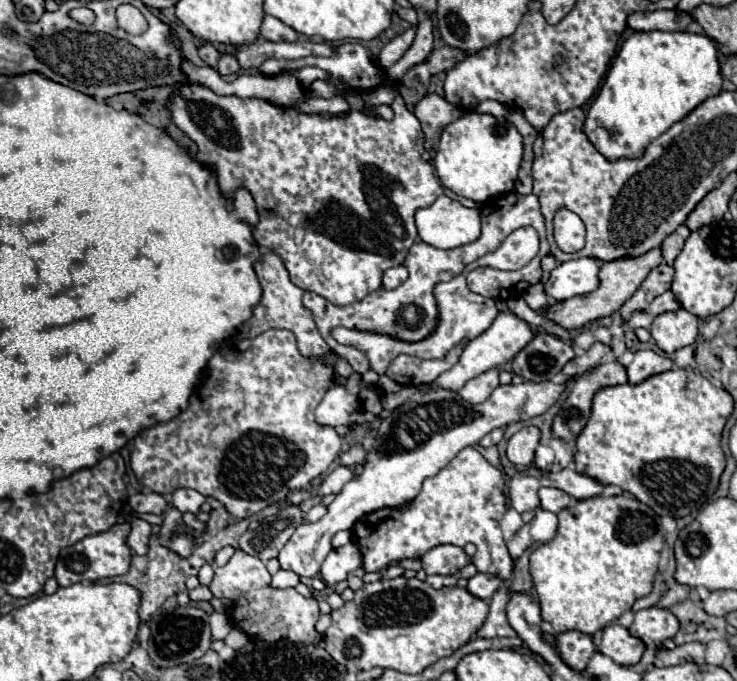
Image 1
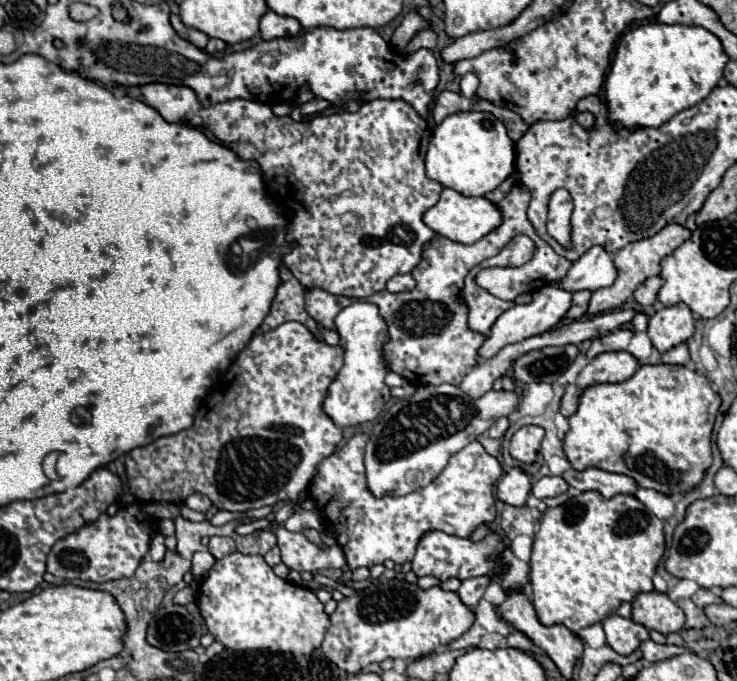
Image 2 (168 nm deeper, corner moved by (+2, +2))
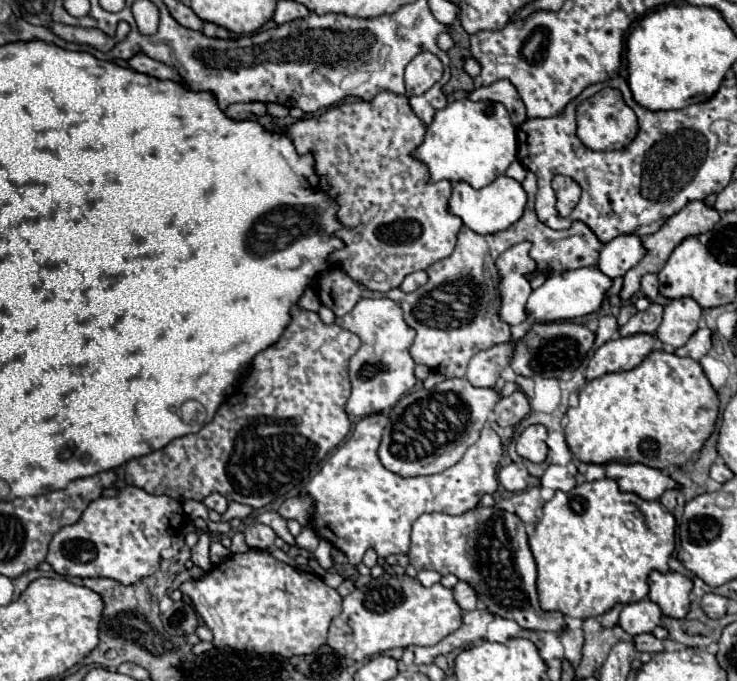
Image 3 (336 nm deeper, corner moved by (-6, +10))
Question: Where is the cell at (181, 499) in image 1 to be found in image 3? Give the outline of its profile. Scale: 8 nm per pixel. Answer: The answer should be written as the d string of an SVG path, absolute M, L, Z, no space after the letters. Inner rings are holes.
M211 493L211 495L207 495L205 497L205 501L203 501L209 509L215 509L217 513L225 513L225 509L227 509L227 499L223 497L223 495L219 495L219 493Z

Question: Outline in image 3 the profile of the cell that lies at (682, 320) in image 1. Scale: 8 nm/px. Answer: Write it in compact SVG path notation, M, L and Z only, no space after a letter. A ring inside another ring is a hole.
M691 297L673 299L663 309L663 323L657 329L657 337L671 347L683 347L687 339L697 331L701 319L701 307Z

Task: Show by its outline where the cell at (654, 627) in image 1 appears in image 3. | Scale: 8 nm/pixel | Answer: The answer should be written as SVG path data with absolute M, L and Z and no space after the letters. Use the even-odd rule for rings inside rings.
M653 571L647 579L649 599L659 605L665 617L683 619L689 613L691 605L691 579L685 579L681 573L659 573Z

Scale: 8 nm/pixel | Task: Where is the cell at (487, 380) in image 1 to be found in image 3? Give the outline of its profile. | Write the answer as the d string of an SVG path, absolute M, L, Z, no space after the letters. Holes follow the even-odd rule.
M511 339L507 343L499 343L491 349L479 351L469 363L467 381L475 387L493 387L497 383L501 371L505 367L509 367L517 343L519 343L517 339Z

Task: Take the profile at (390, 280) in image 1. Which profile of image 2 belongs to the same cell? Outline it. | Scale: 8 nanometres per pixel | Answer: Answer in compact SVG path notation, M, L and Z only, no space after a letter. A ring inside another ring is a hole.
M409 273L407 275L395 275L387 283L387 291L391 291L391 293L403 293L403 291L411 291L411 289L415 289L415 279Z

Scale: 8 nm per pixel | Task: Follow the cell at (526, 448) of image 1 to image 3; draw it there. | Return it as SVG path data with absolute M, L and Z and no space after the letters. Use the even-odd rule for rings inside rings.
M529 425L517 439L517 453L531 463L543 463L547 457L547 429L543 425Z

